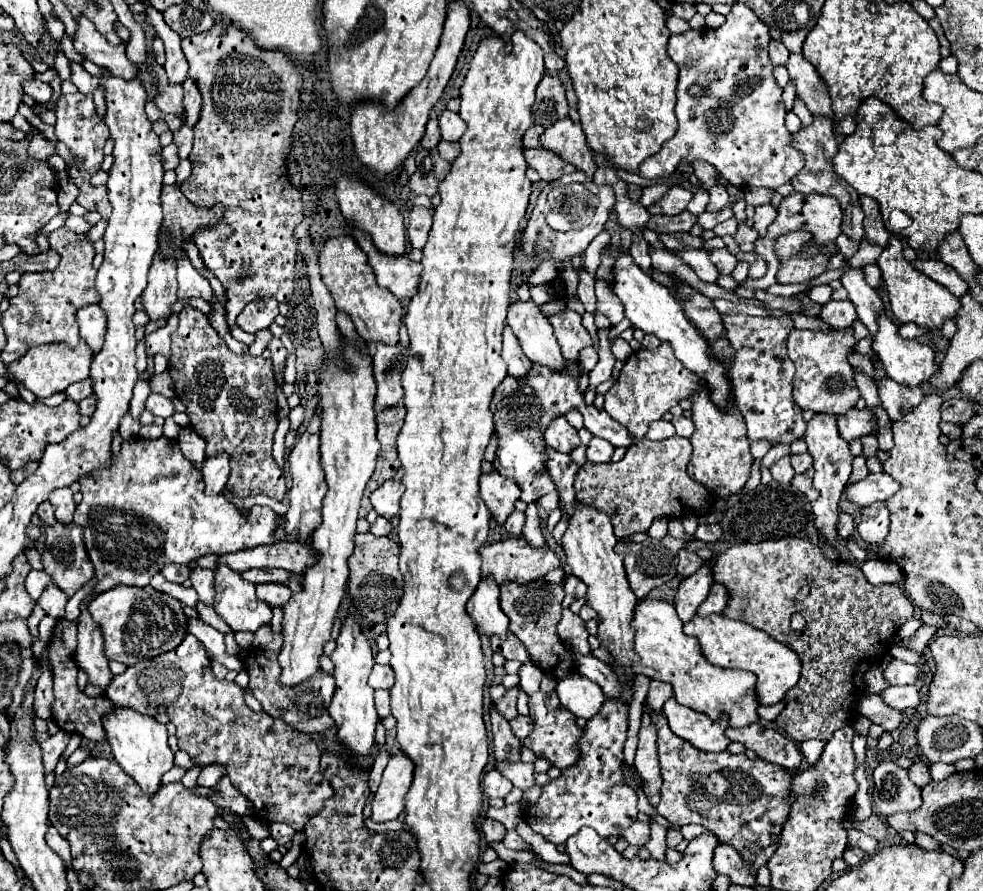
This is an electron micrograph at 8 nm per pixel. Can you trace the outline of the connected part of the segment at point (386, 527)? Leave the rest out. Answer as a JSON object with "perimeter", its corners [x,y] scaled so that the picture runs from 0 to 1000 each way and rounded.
{"perimeter":[[[385,579],[385,581],[383,581],[383,586],[376,590],[376,597],[378,597],[380,602],[395,602],[395,599],[399,597],[399,588],[397,588],[397,584],[395,584],[395,581]]]}

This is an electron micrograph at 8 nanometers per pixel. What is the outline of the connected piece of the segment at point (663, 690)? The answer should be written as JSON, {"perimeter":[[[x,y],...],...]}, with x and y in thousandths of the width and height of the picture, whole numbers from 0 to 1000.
{"perimeter":[[[663,763],[661,765],[661,774],[659,774],[657,783],[659,783],[659,790],[661,790],[663,797],[669,799],[673,795],[673,790],[684,781],[686,781],[686,774],[678,765],[671,765],[671,763]]]}

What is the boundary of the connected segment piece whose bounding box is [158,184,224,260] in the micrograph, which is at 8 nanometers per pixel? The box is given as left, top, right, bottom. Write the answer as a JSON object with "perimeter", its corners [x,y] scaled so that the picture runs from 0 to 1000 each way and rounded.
{"perimeter":[[[181,207],[165,209],[163,224],[165,224],[167,247],[165,247],[165,256],[163,256],[163,265],[161,265],[161,285],[167,287],[167,292],[169,290],[179,292],[179,285],[189,285],[187,272],[197,269],[199,258],[222,254],[226,249],[226,242],[228,242],[228,231],[224,231],[224,229],[218,229],[216,233],[208,233],[208,231],[197,231],[195,227],[191,227],[191,222],[187,222]]]}

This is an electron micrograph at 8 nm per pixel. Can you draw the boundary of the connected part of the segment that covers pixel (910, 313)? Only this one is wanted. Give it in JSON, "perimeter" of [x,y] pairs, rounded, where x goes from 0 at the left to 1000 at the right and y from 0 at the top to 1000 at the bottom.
{"perimeter":[[[907,265],[905,278],[901,278],[893,290],[893,301],[897,303],[897,312],[901,312],[901,325],[905,334],[907,352],[920,364],[930,361],[942,370],[956,370],[962,359],[973,359],[977,350],[977,337],[960,321],[946,314],[942,308],[934,305],[920,287],[918,287],[918,272]]]}

